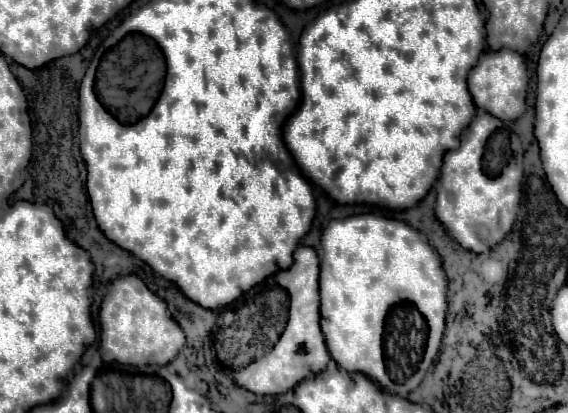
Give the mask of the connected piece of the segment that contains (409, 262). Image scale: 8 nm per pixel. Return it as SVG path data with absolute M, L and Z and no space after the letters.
M362 213L362 215L330 221L330 225L327 225L324 233L322 233L321 243L320 235L318 235L318 247L313 248L318 248L317 254L320 259L320 327L322 327L322 333L326 337L326 347L330 349L330 357L336 361L336 365L342 371L362 373L362 375L370 377L374 383L378 383L382 387L382 391L394 393L398 397L406 397L410 391L414 391L422 383L428 367L434 363L434 357L436 357L436 353L440 349L440 339L442 339L442 333L444 333L446 277L444 277L444 271L442 271L438 253L410 225L406 225L402 221L396 221L396 219L388 219L384 215L374 215L374 213Z

